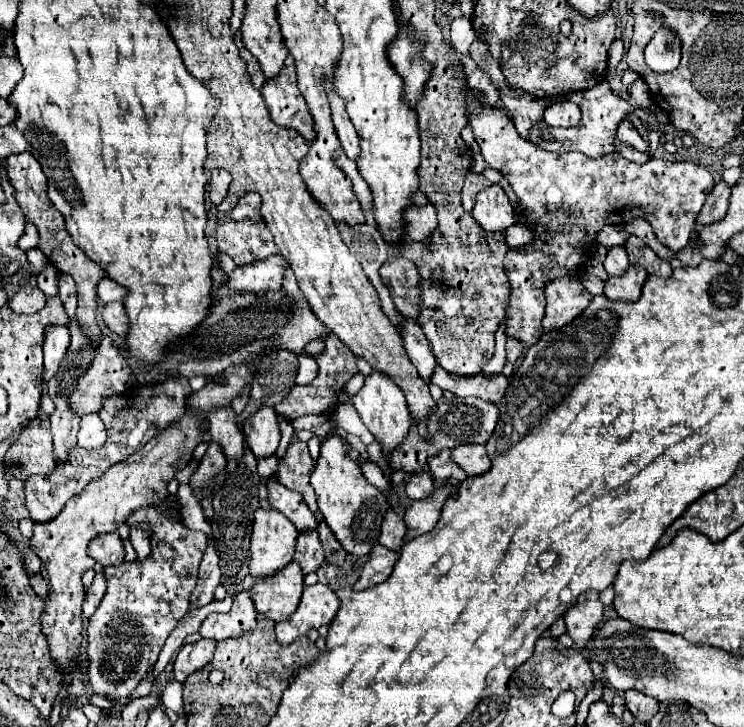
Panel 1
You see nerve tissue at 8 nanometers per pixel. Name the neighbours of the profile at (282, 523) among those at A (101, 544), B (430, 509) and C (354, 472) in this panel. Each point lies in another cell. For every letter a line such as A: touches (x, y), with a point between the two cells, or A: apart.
A: apart
B: apart
C: apart

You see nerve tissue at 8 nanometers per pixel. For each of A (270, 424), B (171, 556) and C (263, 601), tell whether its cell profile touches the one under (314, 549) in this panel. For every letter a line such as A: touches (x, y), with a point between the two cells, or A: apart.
A: apart
B: apart
C: touches (300, 566)

